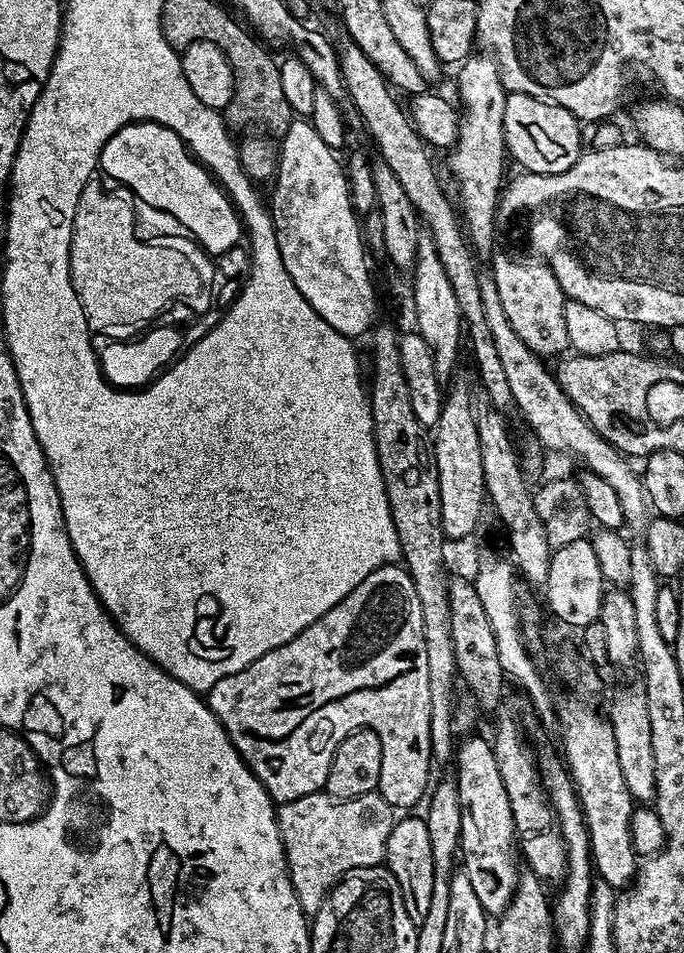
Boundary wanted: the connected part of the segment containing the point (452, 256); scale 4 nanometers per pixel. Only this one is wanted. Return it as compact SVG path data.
M339 23L332 24L329 26L329 28L326 28L326 35L329 40L332 42L332 48L335 49L336 51L336 57L340 62L340 73L342 74L344 78L344 86L345 86L345 91L346 91L346 96L347 99L352 99L352 104L354 107L356 107L356 112L358 115L360 115L360 120L362 123L364 123L364 128L366 131L369 132L370 135L372 135L372 140L374 143L376 143L376 148L378 151L378 156L379 159L384 160L386 162L386 166L390 166L390 170L394 170L394 174L398 174L398 182L402 182L403 188L406 189L406 195L410 197L410 202L414 202L414 206L416 207L416 212L419 214L420 219L422 221L423 227L427 230L429 234L432 235L434 238L434 246L438 250L438 258L442 258L442 266L443 268L446 269L446 278L450 278L450 287L454 289L454 298L458 300L458 310L460 311L460 319L462 321L463 327L466 329L466 340L468 343L468 340L470 343L472 343L472 360L474 363L476 363L476 372L478 375L480 375L480 380L478 380L479 385L481 387L484 387L486 390L486 394L490 394L490 402L494 402L494 406L498 409L499 412L503 412L505 414L511 413L514 408L514 394L510 394L510 382L506 378L506 369L503 368L501 360L498 358L498 349L495 348L494 346L494 334L490 330L490 326L486 326L486 314L484 313L484 309L482 307L482 292L478 290L478 278L481 276L481 271L479 269L476 269L476 263L477 259L474 257L473 250L471 248L471 245L468 242L468 237L465 235L465 233L462 231L462 220L461 217L458 215L457 209L454 207L452 209L452 204L450 201L448 201L448 196L446 193L444 193L444 188L442 185L440 185L440 176L438 173L436 173L436 168L434 165L432 165L432 158L428 154L430 153L430 148L429 145L424 143L423 137L419 135L419 133L416 132L415 126L412 124L412 119L411 117L406 113L405 107L404 110L400 106L399 102L396 101L397 93L393 91L393 89L390 87L389 83L385 79L383 73L380 72L378 66L374 64L362 52L361 49L358 48L357 42L354 42L351 37L348 35L347 30L341 26Z

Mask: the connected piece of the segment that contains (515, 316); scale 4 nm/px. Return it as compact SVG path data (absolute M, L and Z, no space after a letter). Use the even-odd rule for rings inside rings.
M497 251L491 257L490 275L494 278L494 286L498 286L498 299L502 301L506 319L514 334L526 342L535 356L560 358L569 351L568 343L568 305L562 286L558 286L558 278L548 269L543 259L531 258L523 260L520 256L507 256Z

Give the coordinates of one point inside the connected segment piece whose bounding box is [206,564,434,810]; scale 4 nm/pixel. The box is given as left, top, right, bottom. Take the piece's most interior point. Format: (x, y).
(363, 664)

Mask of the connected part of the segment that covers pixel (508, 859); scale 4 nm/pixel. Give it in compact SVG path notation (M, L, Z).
M468 734L459 741L454 753L456 773L454 779L458 786L458 802L462 806L462 830L460 831L460 851L462 870L466 878L474 885L474 895L482 902L482 910L490 918L499 918L510 906L512 895L515 894L516 883L521 869L516 866L518 860L518 833L514 814L510 806L510 798L506 794L506 786L502 774L498 770L498 762L494 758L491 743L477 734Z

